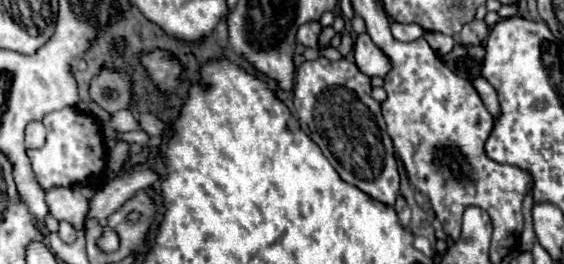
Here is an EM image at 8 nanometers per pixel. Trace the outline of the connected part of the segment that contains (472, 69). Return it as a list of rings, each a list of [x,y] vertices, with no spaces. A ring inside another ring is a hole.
[[[456,45],[448,55],[444,55],[444,63],[456,71],[456,75],[464,79],[476,79],[482,75],[484,63],[484,47],[460,47]]]

